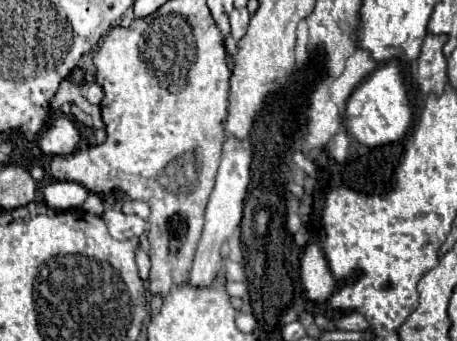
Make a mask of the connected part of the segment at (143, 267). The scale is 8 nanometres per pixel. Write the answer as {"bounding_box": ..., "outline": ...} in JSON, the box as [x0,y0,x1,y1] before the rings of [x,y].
{"bounding_box":[136,246,150,280],"outline":[[[138,246],[136,262],[138,262],[138,268],[140,268],[140,278],[146,280],[148,278],[148,270],[150,270],[150,258],[148,258],[148,254],[146,254],[146,250],[142,246]]]}

